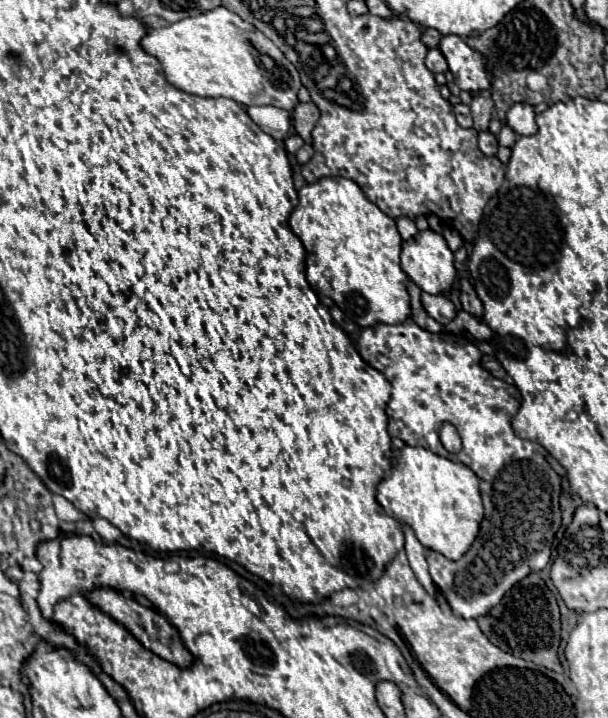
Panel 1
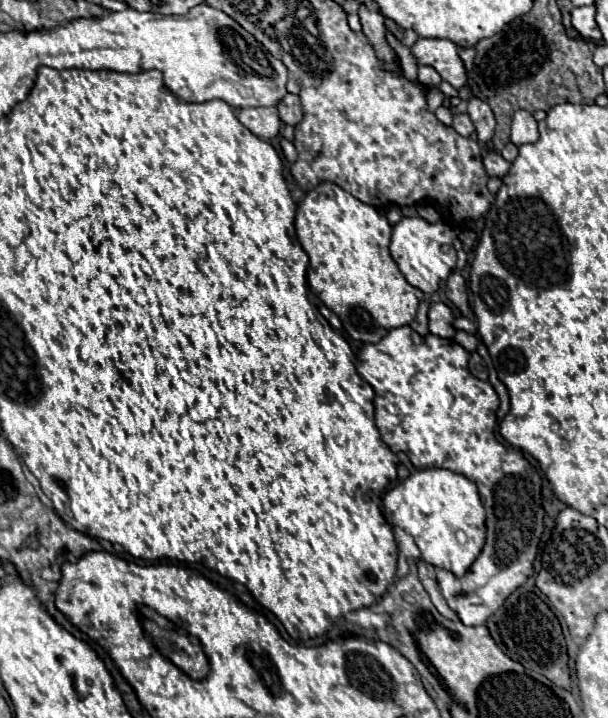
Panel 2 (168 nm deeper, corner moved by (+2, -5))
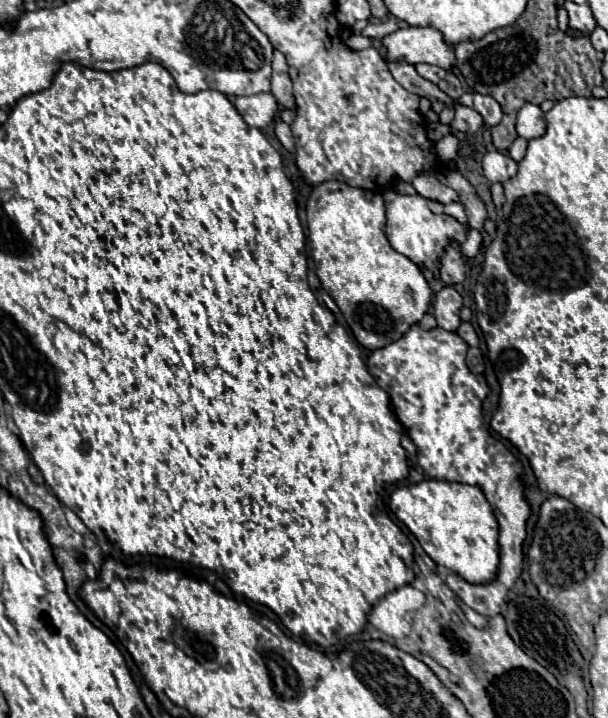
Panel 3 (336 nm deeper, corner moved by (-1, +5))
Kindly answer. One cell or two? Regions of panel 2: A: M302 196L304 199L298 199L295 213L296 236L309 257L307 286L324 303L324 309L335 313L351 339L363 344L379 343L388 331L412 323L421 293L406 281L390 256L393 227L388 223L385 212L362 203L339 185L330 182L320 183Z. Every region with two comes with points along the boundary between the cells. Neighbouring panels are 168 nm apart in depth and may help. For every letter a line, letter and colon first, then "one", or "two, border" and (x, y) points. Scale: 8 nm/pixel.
A: one

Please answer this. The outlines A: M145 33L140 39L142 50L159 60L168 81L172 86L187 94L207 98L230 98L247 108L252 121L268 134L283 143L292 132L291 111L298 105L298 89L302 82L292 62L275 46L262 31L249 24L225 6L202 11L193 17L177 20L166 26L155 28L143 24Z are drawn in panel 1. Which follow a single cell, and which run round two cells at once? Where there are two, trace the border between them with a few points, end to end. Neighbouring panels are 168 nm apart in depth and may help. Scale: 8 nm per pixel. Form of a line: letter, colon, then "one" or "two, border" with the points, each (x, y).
A: two, border (247, 108), (254, 104), (268, 104), (290, 111)

